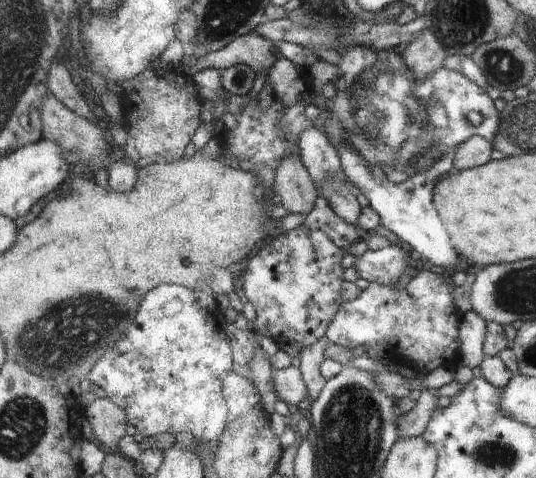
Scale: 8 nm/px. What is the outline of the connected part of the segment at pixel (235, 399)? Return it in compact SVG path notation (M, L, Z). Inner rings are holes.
M228 373L226 377L222 377L222 382L225 400L228 402L232 418L248 413L248 409L261 400L257 389L245 377Z

